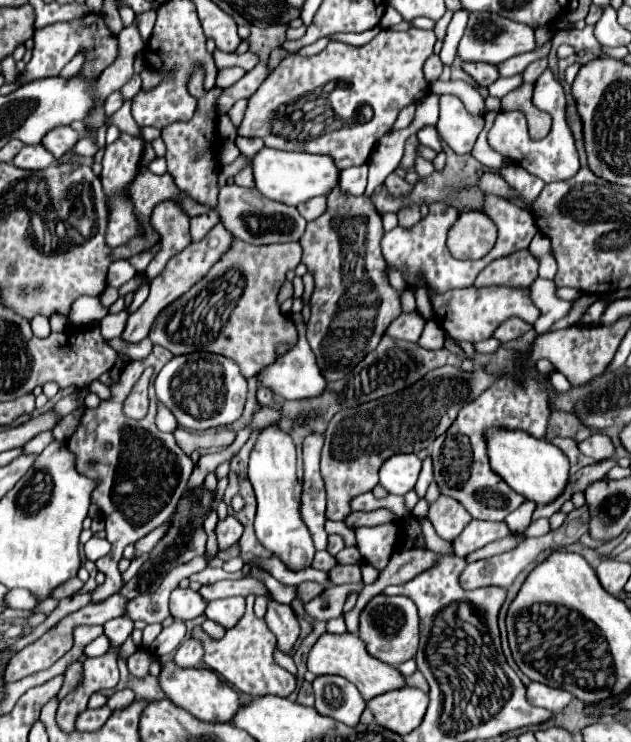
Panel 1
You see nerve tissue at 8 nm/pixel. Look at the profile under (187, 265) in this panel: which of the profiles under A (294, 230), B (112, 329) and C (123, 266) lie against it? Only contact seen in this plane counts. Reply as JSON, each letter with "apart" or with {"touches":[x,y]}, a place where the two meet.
{"A":{"touches":[226,229]},"B":{"touches":[125,326]},"C":"apart"}

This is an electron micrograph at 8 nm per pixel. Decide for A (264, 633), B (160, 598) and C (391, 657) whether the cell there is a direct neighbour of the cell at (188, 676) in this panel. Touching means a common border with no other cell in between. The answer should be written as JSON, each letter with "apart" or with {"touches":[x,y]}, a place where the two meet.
{"A":{"touches":[221,678]},"B":"apart","C":"apart"}

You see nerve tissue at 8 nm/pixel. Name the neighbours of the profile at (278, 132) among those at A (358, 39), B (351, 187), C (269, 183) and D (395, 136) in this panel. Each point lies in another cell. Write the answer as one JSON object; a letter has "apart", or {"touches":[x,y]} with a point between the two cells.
{"A":{"touches":[357,45]},"B":{"touches":[353,165]},"C":{"touches":[305,151]},"D":{"touches":[376,145]}}

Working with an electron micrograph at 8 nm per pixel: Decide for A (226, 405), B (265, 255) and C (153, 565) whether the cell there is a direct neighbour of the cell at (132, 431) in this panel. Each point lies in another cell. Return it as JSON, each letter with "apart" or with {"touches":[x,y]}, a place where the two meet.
{"A":{"touches":[163,366]},"B":{"touches":[165,348]},"C":{"touches":[176,504]}}

